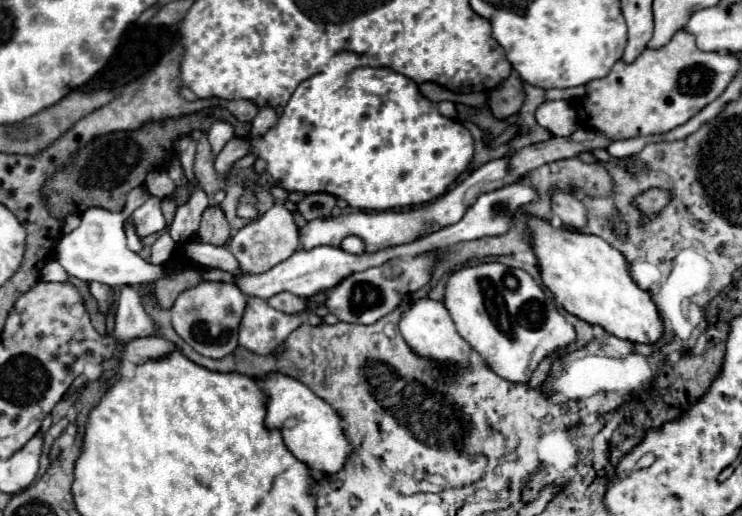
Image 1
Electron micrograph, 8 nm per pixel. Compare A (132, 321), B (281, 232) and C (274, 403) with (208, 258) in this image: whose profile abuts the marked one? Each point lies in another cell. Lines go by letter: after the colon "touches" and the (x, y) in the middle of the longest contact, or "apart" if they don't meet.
A: apart
B: touches (236, 259)
C: apart

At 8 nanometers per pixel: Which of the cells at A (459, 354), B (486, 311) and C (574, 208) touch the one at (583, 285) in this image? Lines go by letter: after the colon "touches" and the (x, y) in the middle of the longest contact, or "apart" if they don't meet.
A: apart
B: touches (551, 294)
C: touches (571, 228)

